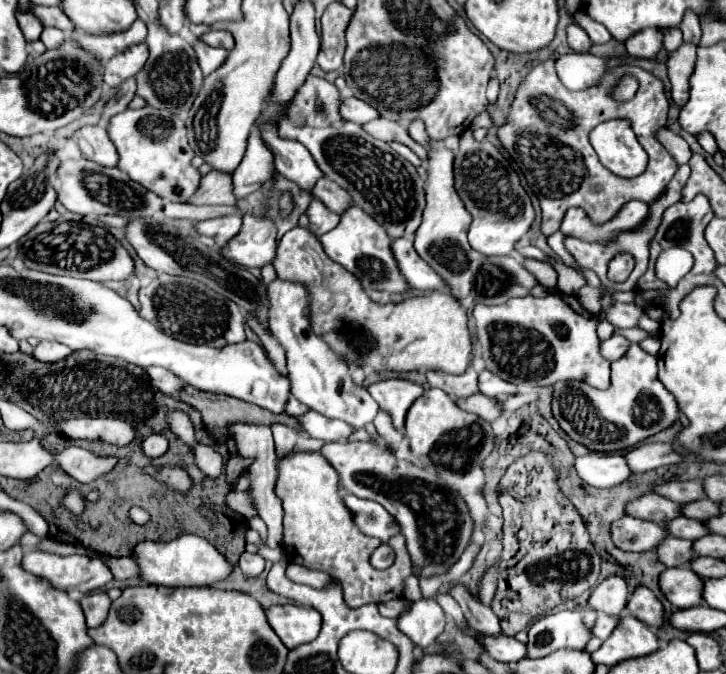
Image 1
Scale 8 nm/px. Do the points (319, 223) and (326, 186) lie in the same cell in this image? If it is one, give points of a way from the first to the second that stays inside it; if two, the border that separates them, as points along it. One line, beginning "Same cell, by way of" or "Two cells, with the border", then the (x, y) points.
Two cells, with the border (314, 198), (320, 199), (325, 205), (327, 205), (329, 209), (331, 209), (332, 212), (341, 215)

